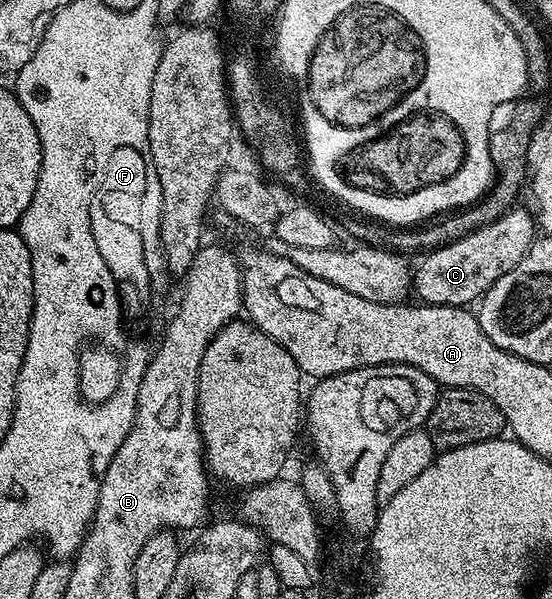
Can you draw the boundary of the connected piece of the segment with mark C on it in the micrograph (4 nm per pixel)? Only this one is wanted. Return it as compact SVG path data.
M515 207L513 209L509 209L506 214L503 215L500 219L496 219L496 223L488 223L488 227L480 227L477 229L475 233L469 233L468 235L464 235L464 239L456 239L456 243L446 244L444 248L438 248L427 252L423 257L425 257L422 263L415 269L412 273L412 287L414 293L417 293L419 297L417 297L423 304L430 305L457 305L459 307L467 306L471 304L470 301L479 300L487 290L494 285L496 279L502 278L504 275L508 273L508 271L512 270L516 267L517 263L520 263L520 260L523 259L524 255L530 249L531 245L534 244L536 240L536 222L534 219L533 212L529 208L521 209L521 207Z

